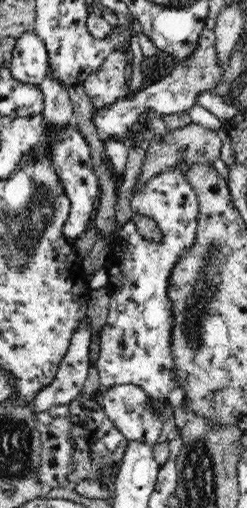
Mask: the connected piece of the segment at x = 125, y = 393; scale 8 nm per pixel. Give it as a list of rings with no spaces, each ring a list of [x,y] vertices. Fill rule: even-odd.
[[[134,384],[116,385],[108,388],[99,399],[106,417],[114,422],[118,431],[126,440],[153,445],[166,442],[175,429],[173,408],[168,399],[160,401],[160,405],[153,405],[146,392]]]

